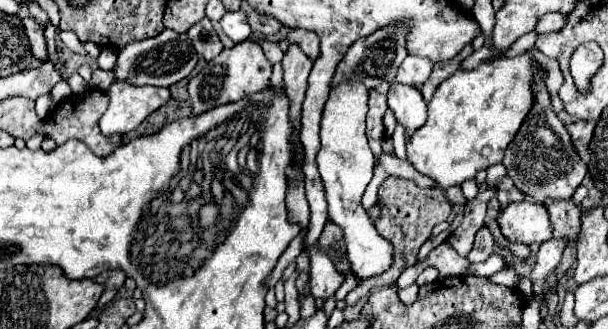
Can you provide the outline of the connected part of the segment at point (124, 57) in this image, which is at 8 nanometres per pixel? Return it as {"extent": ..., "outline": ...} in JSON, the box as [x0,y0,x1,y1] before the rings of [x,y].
{"extent":[113,30,199,86],"outline":[[[163,30],[155,38],[127,44],[117,56],[113,74],[115,74],[117,82],[127,82],[133,86],[145,86],[145,84],[171,86],[171,84],[187,78],[191,74],[191,70],[195,68],[197,60],[199,60],[199,56],[197,56],[195,48],[191,46],[191,40],[185,34],[175,34],[173,30]]]}

